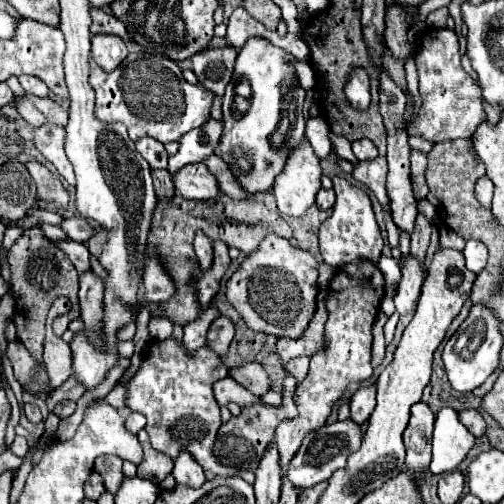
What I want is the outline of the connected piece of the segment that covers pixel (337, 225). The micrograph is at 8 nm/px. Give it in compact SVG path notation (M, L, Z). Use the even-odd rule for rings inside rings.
M332 178L332 182L336 192L334 212L320 226L320 252L324 262L334 268L342 268L346 264L358 264L360 260L370 260L372 264L378 264L382 254L382 234L376 224L368 194L344 178Z

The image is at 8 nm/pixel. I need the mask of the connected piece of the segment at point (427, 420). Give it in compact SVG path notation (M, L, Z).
M424 402L412 406L410 422L404 430L404 446L406 446L406 470L410 470L416 482L422 480L422 470L430 464L432 452L432 426L434 414Z

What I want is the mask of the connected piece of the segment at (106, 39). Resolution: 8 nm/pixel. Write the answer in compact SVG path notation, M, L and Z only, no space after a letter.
M110 34L92 36L92 60L102 70L116 70L128 56L128 46L122 38Z

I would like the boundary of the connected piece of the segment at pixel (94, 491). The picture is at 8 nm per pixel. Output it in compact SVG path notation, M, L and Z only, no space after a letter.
M92 468L90 478L86 480L86 486L84 486L86 496L88 496L88 498L92 498L92 500L98 500L98 498L100 498L100 494L102 494L104 490L106 490L106 488L104 488L104 484L102 484L102 478L100 478L100 476L98 476L98 472Z

